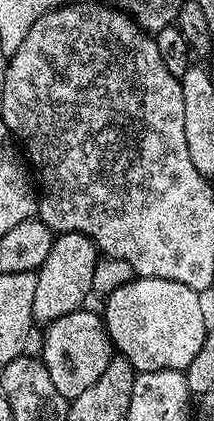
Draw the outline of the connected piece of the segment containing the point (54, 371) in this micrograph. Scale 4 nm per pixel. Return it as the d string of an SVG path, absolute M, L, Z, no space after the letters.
M83 307L64 315L60 319L49 322L45 326L46 334L42 337L42 353L40 359L48 367L48 375L52 375L52 383L56 383L56 391L67 399L84 395L96 379L108 367L112 356L110 336L106 330L106 322L90 310Z

